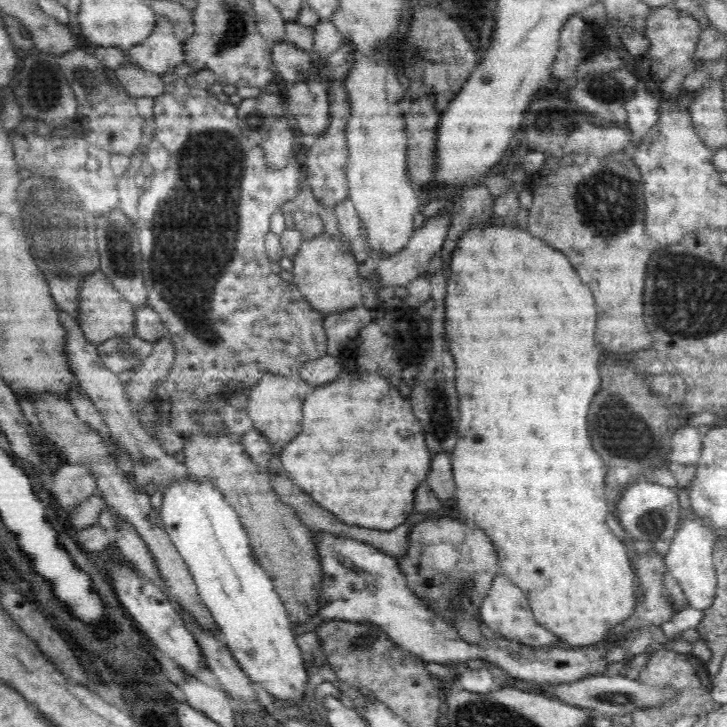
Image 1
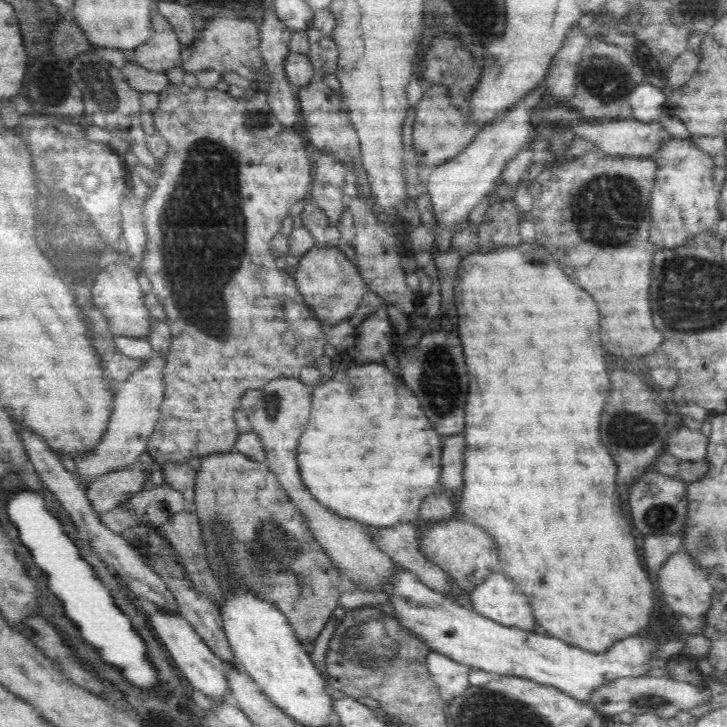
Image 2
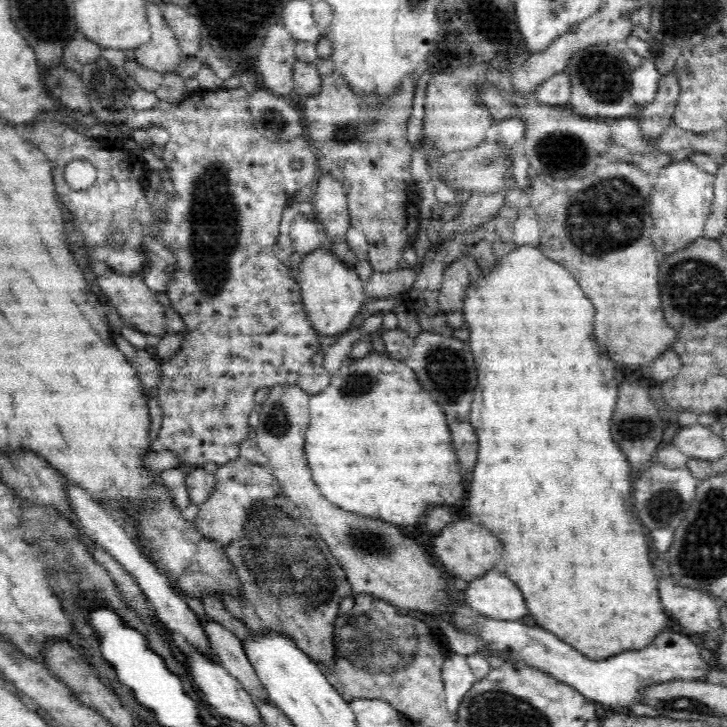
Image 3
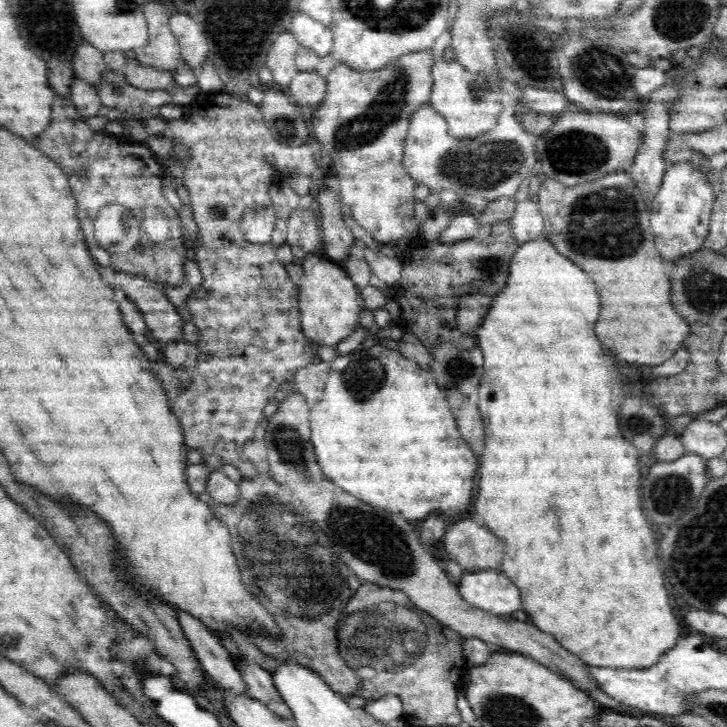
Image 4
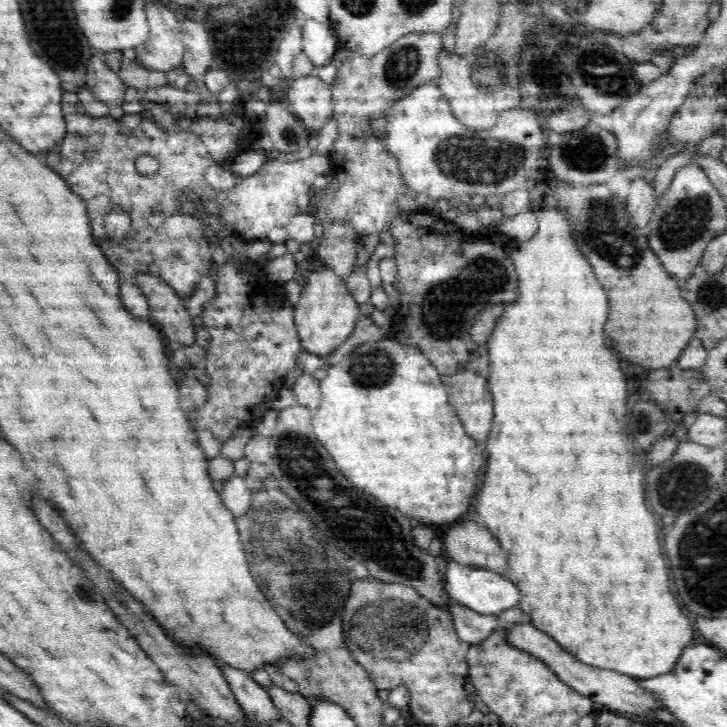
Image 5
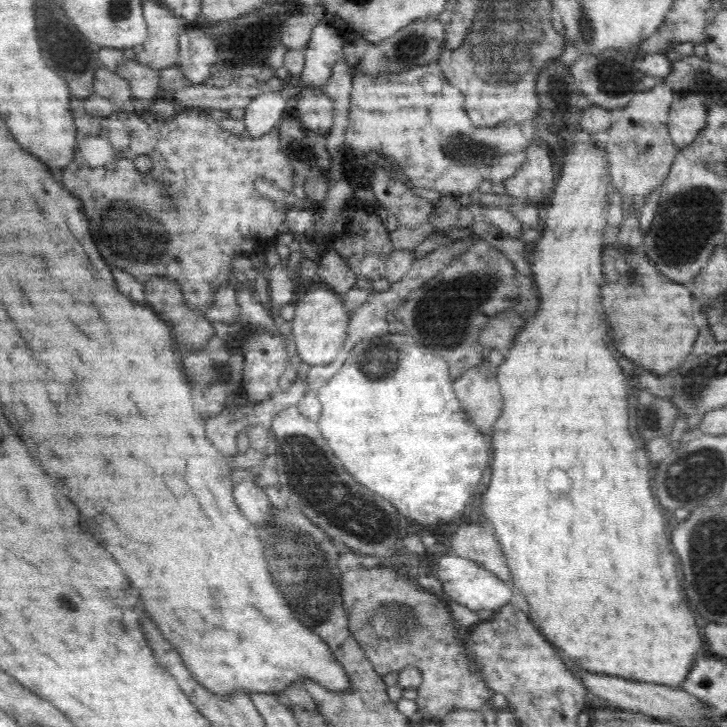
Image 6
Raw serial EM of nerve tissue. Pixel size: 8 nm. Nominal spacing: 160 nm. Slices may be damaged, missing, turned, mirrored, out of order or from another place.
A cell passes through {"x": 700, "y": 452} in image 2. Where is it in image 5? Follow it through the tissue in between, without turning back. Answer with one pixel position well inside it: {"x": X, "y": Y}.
{"x": 708, "y": 429}

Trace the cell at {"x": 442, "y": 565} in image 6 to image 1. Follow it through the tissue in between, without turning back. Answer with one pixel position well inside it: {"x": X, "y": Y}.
{"x": 503, "y": 610}

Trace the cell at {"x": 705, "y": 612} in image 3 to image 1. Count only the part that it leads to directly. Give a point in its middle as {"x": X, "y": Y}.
{"x": 689, "y": 558}

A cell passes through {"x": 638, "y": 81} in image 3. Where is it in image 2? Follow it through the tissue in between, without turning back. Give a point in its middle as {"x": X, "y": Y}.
{"x": 648, "y": 103}

